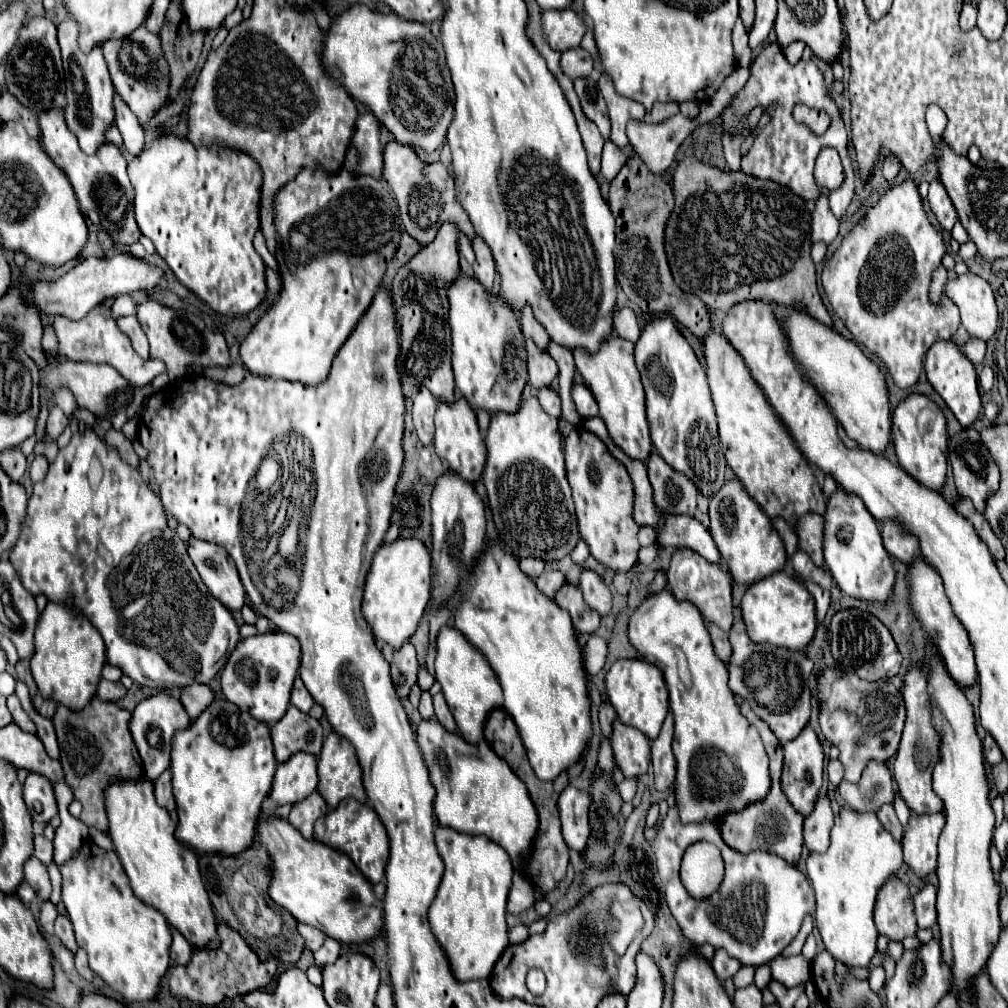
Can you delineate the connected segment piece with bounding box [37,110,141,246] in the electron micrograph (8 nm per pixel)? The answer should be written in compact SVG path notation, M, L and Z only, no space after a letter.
M47 110L45 114L37 114L41 126L41 142L49 158L67 174L69 182L77 196L91 196L97 208L101 226L107 230L109 238L119 244L133 244L139 240L141 232L135 222L133 212L133 186L127 178L127 160L121 150L111 142L105 142L99 148L99 154L87 156L75 142L75 134L71 134L63 122L63 110Z

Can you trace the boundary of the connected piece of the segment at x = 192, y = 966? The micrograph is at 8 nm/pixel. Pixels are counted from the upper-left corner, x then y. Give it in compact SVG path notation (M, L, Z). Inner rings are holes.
M219 924L217 932L221 938L221 944L217 948L217 950L221 950L219 954L217 954L217 950L195 950L187 968L169 970L169 974L167 974L169 988L181 1000L193 1000L197 1004L215 1006L217 1002L221 1002L225 998L235 998L239 994L239 990L243 990L243 994L247 994L251 990L265 988L267 982L271 980L271 976L273 976L271 970L263 966L263 962L239 938L239 934L235 930L231 930L225 924ZM229 950L233 950L233 952L229 952Z

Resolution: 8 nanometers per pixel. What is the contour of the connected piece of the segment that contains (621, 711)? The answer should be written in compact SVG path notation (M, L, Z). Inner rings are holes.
M643 658L617 660L605 674L605 694L623 724L641 730L649 740L659 734L663 718L669 712L669 692L657 666L651 666L651 662Z

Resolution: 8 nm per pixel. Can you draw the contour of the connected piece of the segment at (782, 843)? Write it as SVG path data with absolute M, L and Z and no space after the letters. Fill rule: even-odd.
M747 702L741 704L741 712L743 716L753 724L757 726L761 738L763 738L763 744L765 744L765 750L771 758L771 790L767 794L767 798L763 798L761 802L755 802L751 806L747 806L745 810L741 812L733 812L733 814L725 814L721 820L719 820L719 830L721 830L721 836L723 840L739 850L739 852L751 852L751 850L765 850L765 852L775 852L779 854L783 860L791 862L791 864L797 864L799 860L799 854L801 854L801 846L803 846L803 820L805 816L801 812L797 812L789 800L785 798L785 794L781 792L781 766L783 766L783 750L781 750L781 744L777 740L777 736L771 732L771 728L761 720L761 718L755 718L755 712L751 710L751 706Z

